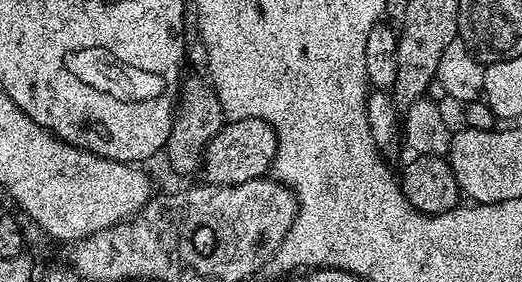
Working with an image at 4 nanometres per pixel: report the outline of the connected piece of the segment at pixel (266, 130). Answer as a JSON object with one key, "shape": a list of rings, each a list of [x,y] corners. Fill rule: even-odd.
{"shape":[[[254,116],[229,120],[210,140],[201,155],[201,176],[213,186],[232,186],[244,181],[263,179],[272,170],[276,156],[276,130],[266,121]]]}

